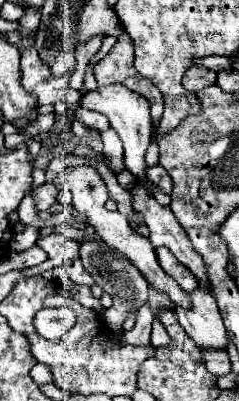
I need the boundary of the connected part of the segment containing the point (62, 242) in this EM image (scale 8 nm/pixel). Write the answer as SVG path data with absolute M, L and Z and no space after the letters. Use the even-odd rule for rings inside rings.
M50 235L50 237L44 237L38 241L38 247L42 247L46 253L48 253L48 259L38 265L40 269L40 275L46 271L46 269L52 269L52 267L58 267L62 265L64 261L68 259L76 259L78 257L78 249L80 249L80 243L74 241L74 239L68 239L68 237L58 237L58 235Z

